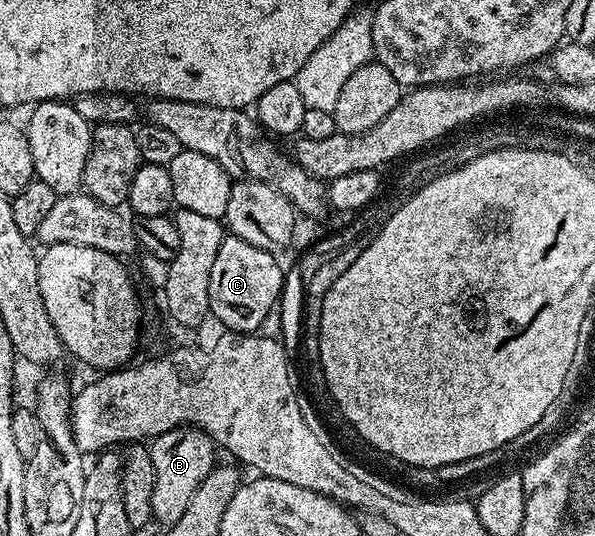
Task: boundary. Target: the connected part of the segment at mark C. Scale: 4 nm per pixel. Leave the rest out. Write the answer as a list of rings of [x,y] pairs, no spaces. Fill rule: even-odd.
[[[223,238],[208,285],[210,315],[226,326],[223,328],[234,333],[257,332],[268,313],[279,306],[284,267],[274,259],[277,258],[273,251],[256,249],[256,245],[248,245],[243,239]]]

